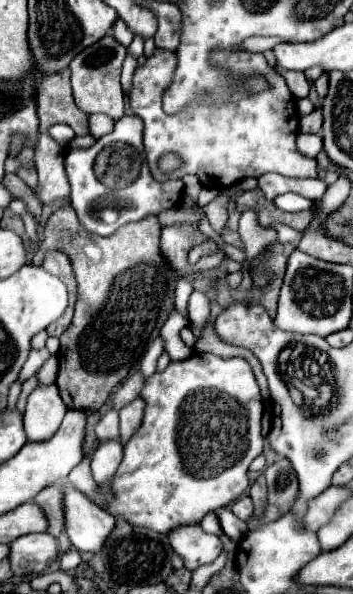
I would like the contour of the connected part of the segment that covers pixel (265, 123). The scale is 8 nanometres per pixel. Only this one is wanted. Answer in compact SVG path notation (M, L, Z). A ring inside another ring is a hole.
M155 49L153 55L147 57L145 65L139 65L135 69L133 79L131 79L131 89L129 89L129 105L131 105L133 113L143 119L143 125L145 125L143 127L143 145L145 145L151 175L157 181L167 181L167 179L181 179L183 175L191 173L191 175L199 177L201 185L213 187L213 189L225 189L229 185L235 185L241 179L259 177L267 171L279 173L283 177L317 177L317 161L311 159L311 157L301 155L295 147L295 137L299 133L299 113L297 113L297 107L295 107L295 97L291 95L285 79L267 65L265 57L261 53L247 53L247 51L231 53L231 51L215 49L209 57L209 63L213 67L227 69L229 73L233 73L231 79L233 79L235 85L241 85L251 75L261 75L265 79L265 83L271 85L271 87L267 87L265 91L259 91L255 95L249 93L249 91L239 91L239 93L235 91L231 95L231 99L221 103L221 105L215 105L213 97L205 97L205 99L193 101L191 105L187 105L183 111L179 111L175 115L167 115L163 111L163 95L169 89L169 85L173 83L173 73L175 73L175 67L177 67L177 53L175 51L165 51L165 49ZM167 151L175 151L183 157L185 165L179 171L173 171L173 173L161 173L159 171L157 161Z

